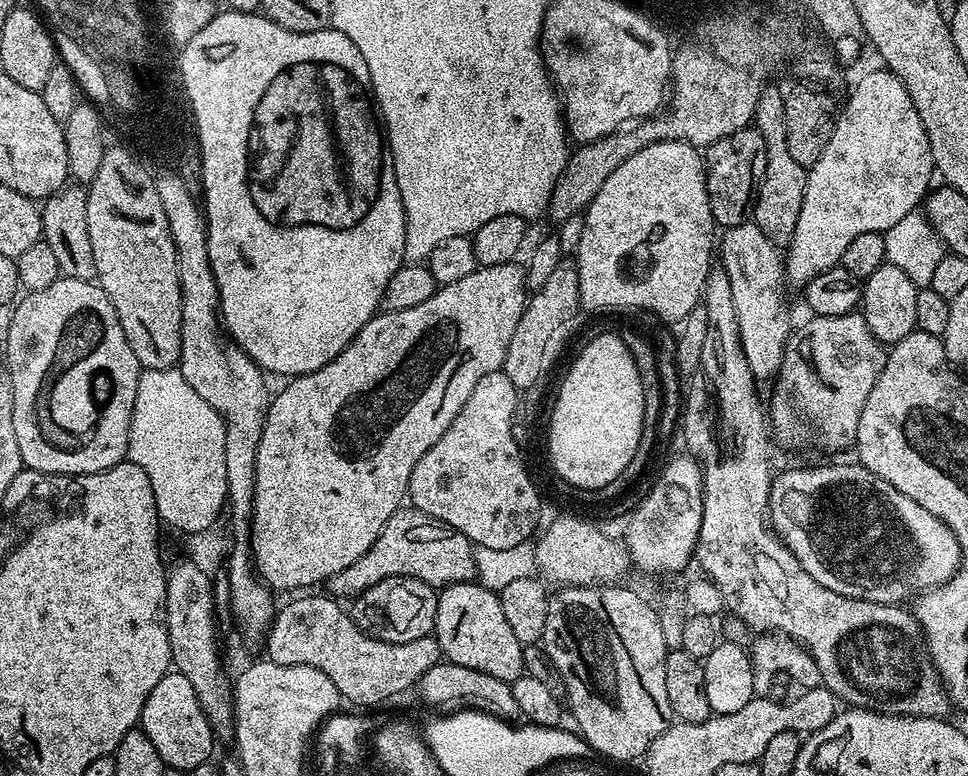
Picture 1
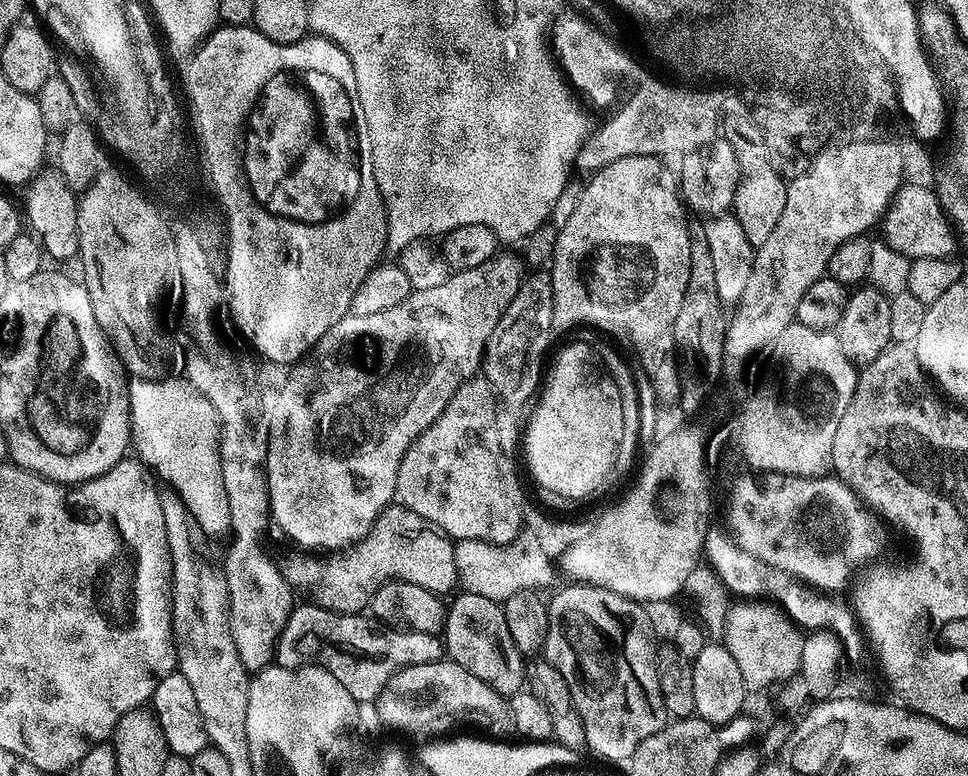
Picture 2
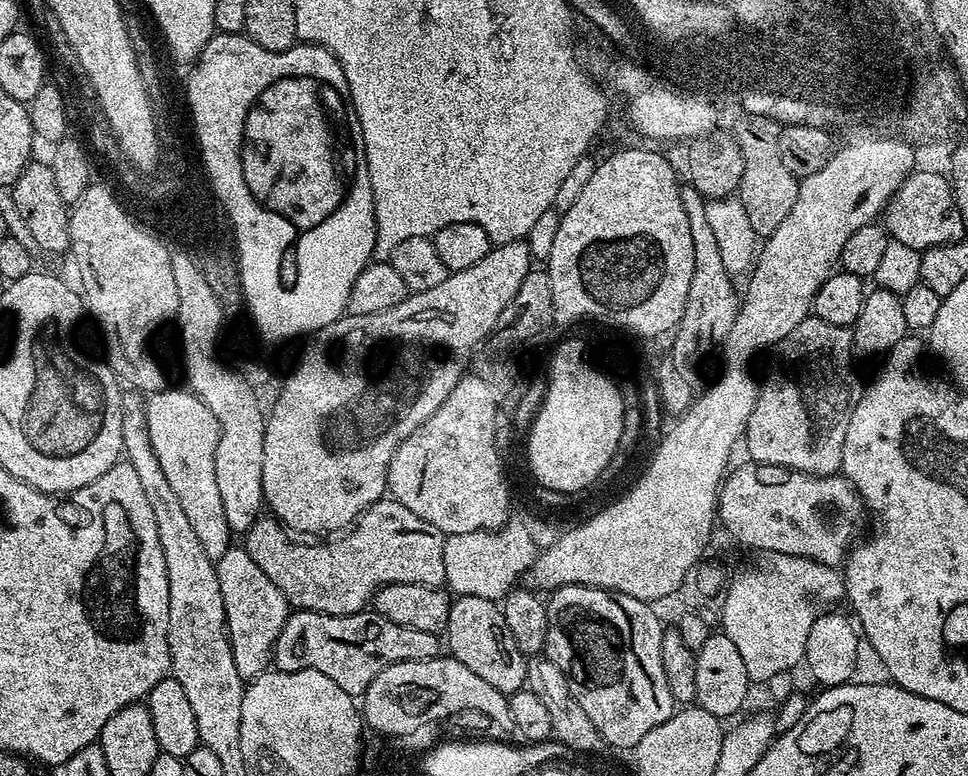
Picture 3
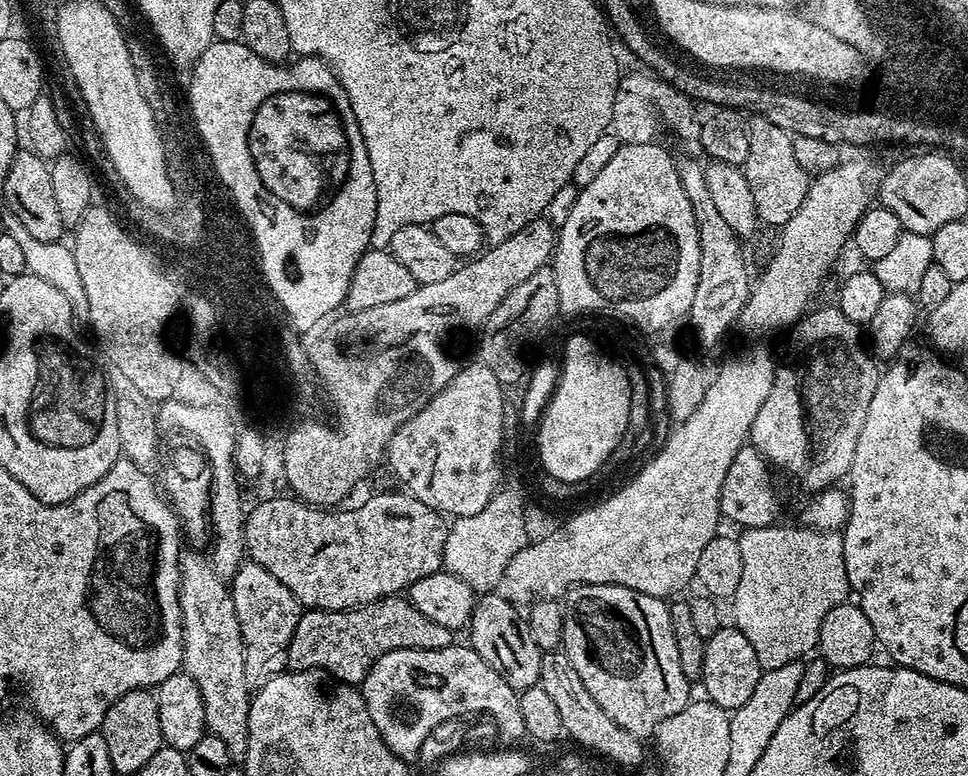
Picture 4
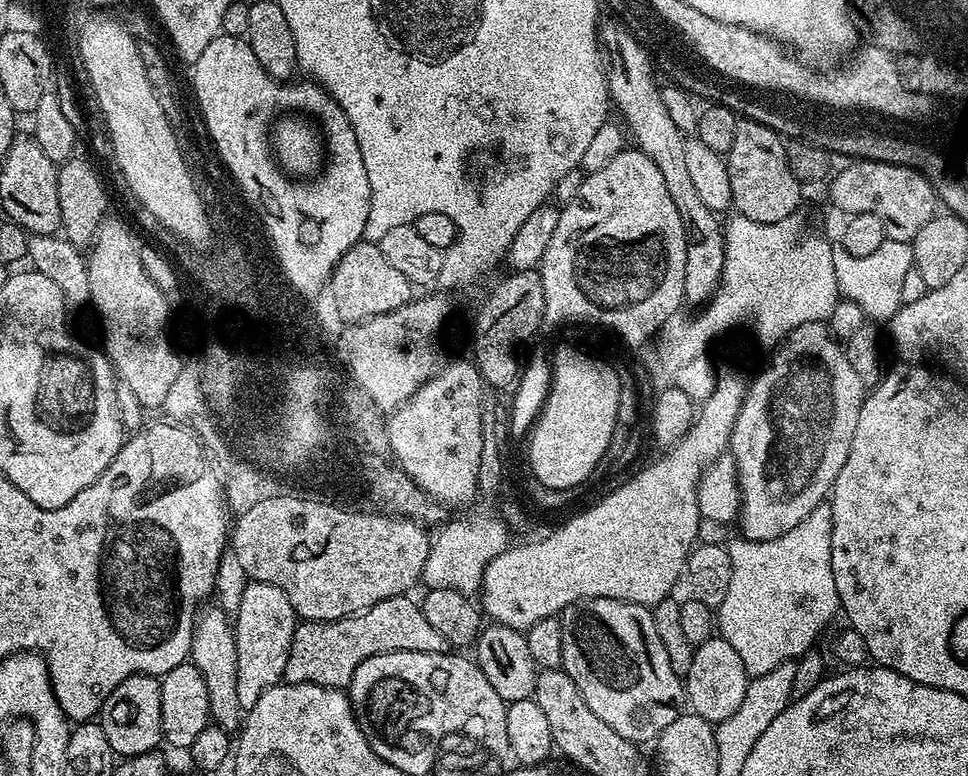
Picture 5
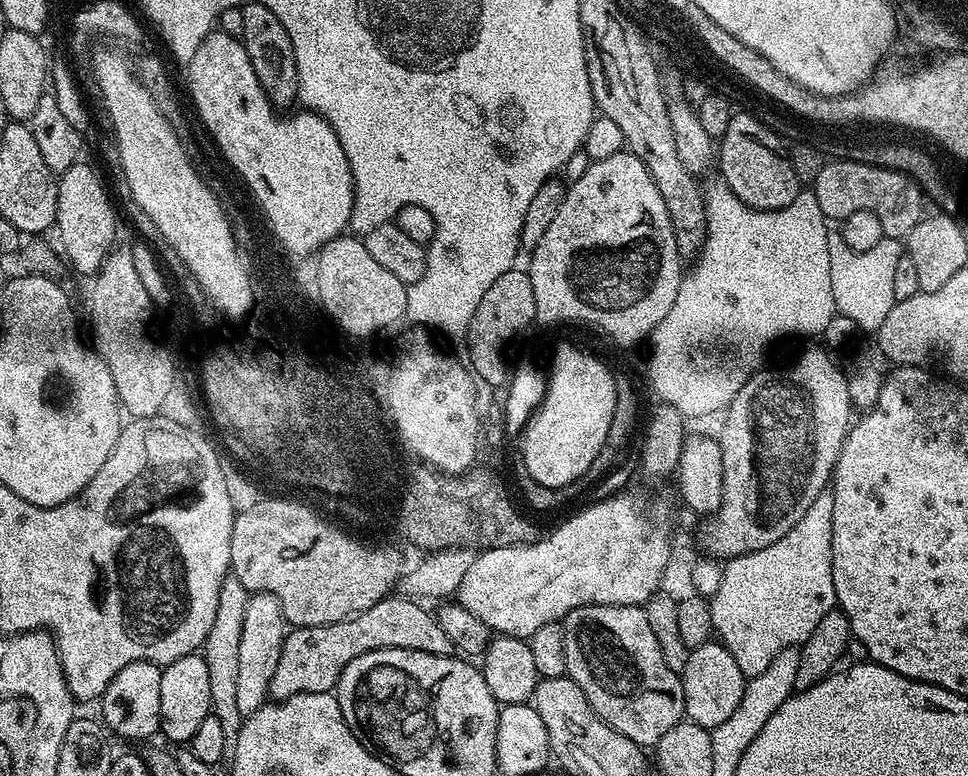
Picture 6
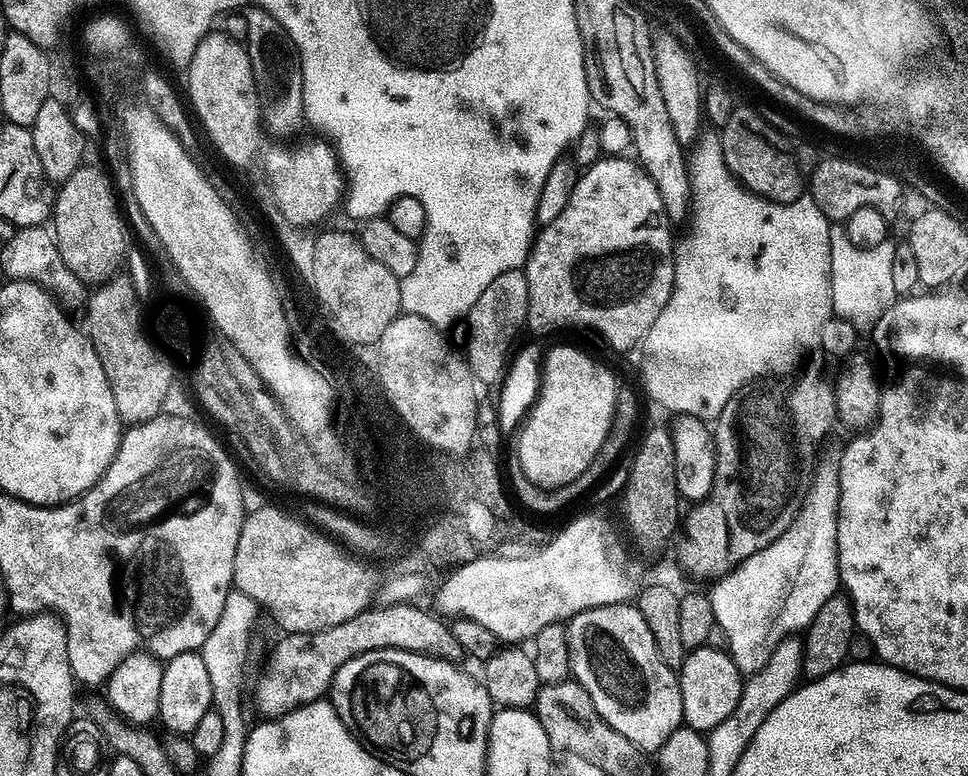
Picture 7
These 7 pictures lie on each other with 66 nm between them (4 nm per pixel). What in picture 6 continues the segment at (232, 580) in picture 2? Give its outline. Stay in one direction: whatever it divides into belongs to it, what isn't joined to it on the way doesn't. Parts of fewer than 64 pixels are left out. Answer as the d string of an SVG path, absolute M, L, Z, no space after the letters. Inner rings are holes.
M265 592L251 595L247 604L246 618L243 619L242 639L239 642L238 679L232 689L242 718L253 716L267 701L270 678L277 670L285 635L286 621L278 600Z

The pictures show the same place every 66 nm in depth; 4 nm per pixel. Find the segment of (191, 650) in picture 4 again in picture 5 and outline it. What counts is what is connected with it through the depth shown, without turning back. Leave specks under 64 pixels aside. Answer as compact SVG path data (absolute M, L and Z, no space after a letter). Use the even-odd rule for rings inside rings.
M219 606L205 607L196 617L196 629L192 632L190 662L200 673L204 693L208 695L209 715L213 723L226 732L237 731L242 722L242 711L235 686L236 663L235 634L229 615Z

